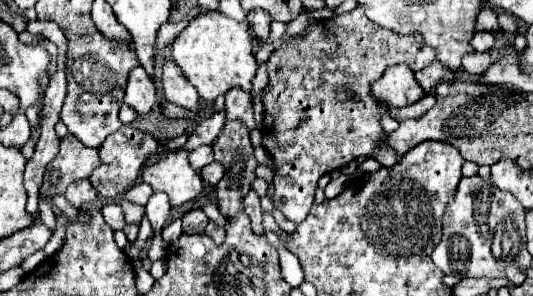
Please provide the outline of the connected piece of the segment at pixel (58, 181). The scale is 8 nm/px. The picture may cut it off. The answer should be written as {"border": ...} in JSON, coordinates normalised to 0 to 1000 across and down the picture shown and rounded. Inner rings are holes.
{"border":[[[137,456],[118,463],[107,530],[84,571],[73,672],[88,672],[99,686],[107,659],[122,659],[129,625],[167,605],[182,557],[186,524],[178,503],[159,497]]]}

